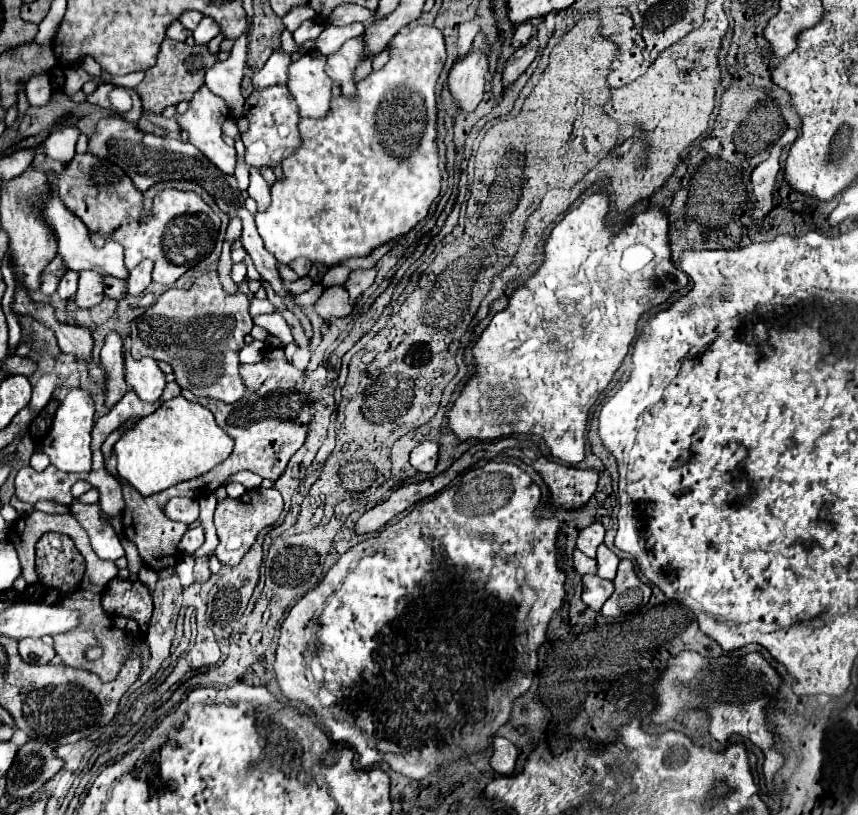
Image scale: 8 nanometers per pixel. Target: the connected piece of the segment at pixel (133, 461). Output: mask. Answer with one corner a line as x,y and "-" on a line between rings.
177,396
163,402
157,412
143,416
115,442
113,450
117,456
117,474
141,496
151,496
221,464
231,454
233,440
215,424
211,410

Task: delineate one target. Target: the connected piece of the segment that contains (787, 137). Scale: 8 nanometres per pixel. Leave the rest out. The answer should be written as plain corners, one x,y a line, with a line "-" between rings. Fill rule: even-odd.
787,130
777,144
771,150
771,156
767,160
763,160
751,174
751,184
753,184
753,192
757,198
757,208
753,210
753,218
763,218
771,208
773,208
773,190
775,190
775,182
777,182
777,174
779,174
779,156
783,146
791,144
795,140
795,130

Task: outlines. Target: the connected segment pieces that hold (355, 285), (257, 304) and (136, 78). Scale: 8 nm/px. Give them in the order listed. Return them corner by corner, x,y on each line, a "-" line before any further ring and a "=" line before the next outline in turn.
373,266
369,270
353,270
349,274
349,278
347,278
347,282
343,286
347,288
351,300
355,300
357,296
361,296
373,284
377,272
379,272
379,266
=
251,298
251,306
249,306
249,314
255,318
259,314
269,314
273,312
275,306
265,298
265,300
259,300
259,298
=
131,72
131,74
125,74
125,76
113,76
111,78
111,84
113,86
123,86
123,88
135,88
141,80
143,80
143,72

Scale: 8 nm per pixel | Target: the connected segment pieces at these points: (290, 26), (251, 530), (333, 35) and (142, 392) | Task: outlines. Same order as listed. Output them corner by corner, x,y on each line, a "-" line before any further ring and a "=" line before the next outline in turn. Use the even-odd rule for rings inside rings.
299,6
299,8
293,8
285,18
283,18
283,24
289,32
295,32
307,18
315,18
315,10
311,10
309,6
=
255,488
255,490
247,490
245,492
245,502
241,498
231,500
225,498
221,504
217,504
215,510
215,528
217,528
217,536
219,536
219,546
215,550
215,556
219,558
221,564
239,564
241,558
245,556
245,552
253,546
253,540
257,538
257,534
275,524
279,514
283,510
283,498
275,488
=
353,22
349,26
325,26
325,30
321,32
321,36
315,42
315,50
321,54
333,54
337,52
337,48
341,48
341,44
345,44
345,40
357,38
365,32
365,24
363,22
=
125,350
125,378
137,396
149,404
155,404
161,398
167,384
165,372
157,366
157,360
133,360
129,356
129,350

